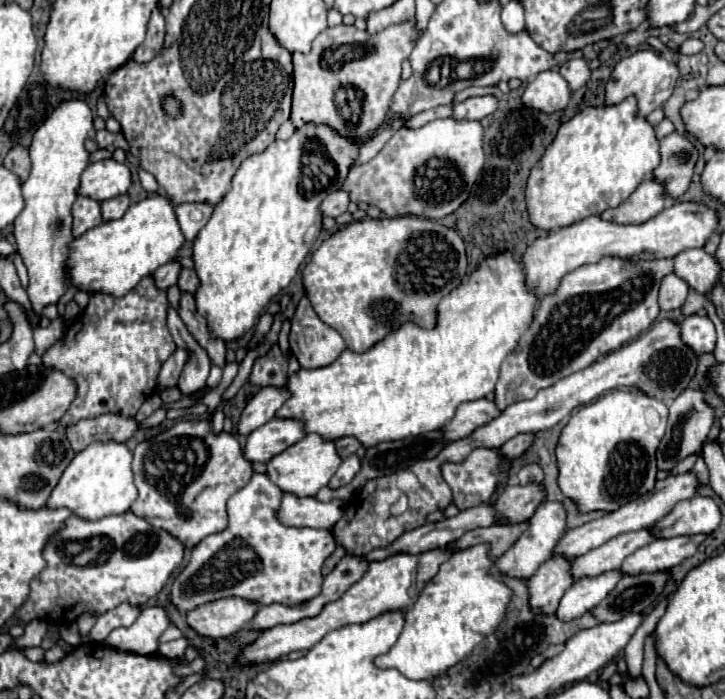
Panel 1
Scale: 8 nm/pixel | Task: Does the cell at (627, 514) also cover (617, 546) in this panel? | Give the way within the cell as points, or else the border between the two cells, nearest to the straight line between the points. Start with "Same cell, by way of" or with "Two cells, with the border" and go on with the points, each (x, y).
Two cells, with the border (579, 557), (592, 549), (596, 549), (596, 547), (600, 547), (600, 545), (609, 541), (612, 537), (616, 537), (616, 535), (651, 527)

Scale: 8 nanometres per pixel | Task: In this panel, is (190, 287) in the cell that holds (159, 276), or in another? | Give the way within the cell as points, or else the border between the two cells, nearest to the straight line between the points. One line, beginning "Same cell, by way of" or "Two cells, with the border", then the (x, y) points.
Two cells, with the border (177, 285), (183, 267)

